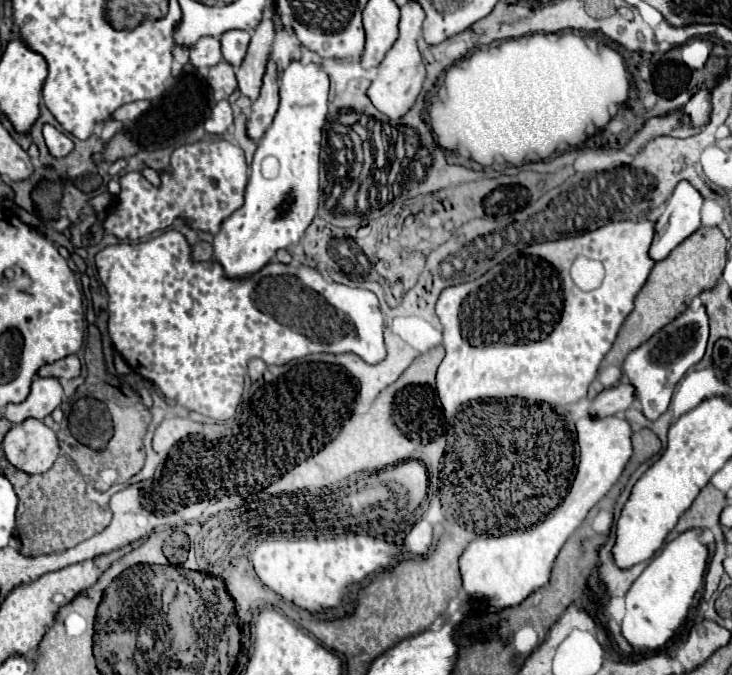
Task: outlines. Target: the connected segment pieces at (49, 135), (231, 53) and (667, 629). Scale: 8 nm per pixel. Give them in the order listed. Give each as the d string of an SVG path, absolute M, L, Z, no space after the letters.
M48 123L44 125L42 135L44 135L46 147L48 147L52 157L66 157L66 153L70 153L74 149L72 139L66 133L62 133L60 129L56 129L56 127L48 125Z
M240 29L226 31L220 37L220 43L222 43L224 59L232 67L238 67L242 63L242 59L246 57L246 49L248 49L248 43L250 43L250 33L248 31L240 31Z
M690 529L670 541L626 593L626 615L620 623L620 631L622 637L640 653L654 653L666 647L688 617L694 595L704 581L708 561L708 549L698 541L698 533L700 529Z

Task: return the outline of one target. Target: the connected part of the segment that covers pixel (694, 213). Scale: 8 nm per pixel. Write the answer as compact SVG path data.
M698 191L694 195L672 195L668 199L664 211L656 219L650 259L666 259L674 247L698 231L702 203L704 199Z

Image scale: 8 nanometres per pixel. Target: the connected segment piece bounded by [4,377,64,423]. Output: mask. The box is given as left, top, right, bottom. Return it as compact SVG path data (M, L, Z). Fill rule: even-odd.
M34 377L28 399L18 405L8 405L4 417L12 423L22 423L28 417L46 419L56 407L62 404L63 394L63 388L58 383L58 379Z

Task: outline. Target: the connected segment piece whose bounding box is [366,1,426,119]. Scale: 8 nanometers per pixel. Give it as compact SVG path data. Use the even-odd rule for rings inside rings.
M408 1L404 7L400 7L400 35L392 45L392 49L386 53L386 59L380 63L378 73L366 91L370 103L390 119L400 119L402 115L406 115L406 111L412 109L416 97L422 91L426 69L416 45L422 31L422 21L424 21L424 11L418 3Z

